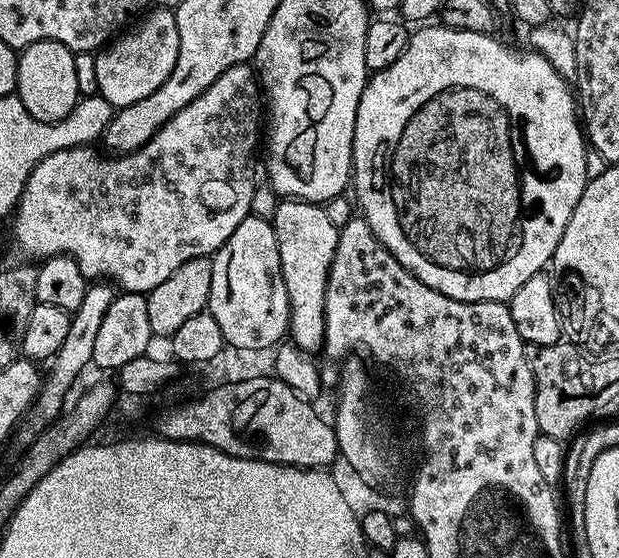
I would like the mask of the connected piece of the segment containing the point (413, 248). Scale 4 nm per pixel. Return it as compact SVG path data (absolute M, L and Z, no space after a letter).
M435 25L420 26L416 30L420 31L416 35L414 32L408 38L407 48L401 53L401 57L397 57L397 61L393 61L393 65L389 65L384 71L376 71L368 78L367 87L361 93L357 105L357 125L353 133L353 153L351 154L353 191L355 187L355 195L359 198L359 207L363 210L360 211L362 218L367 220L368 225L373 229L373 233L383 242L385 249L389 249L389 253L393 253L393 257L397 257L397 261L401 261L401 265L405 265L405 269L409 269L422 283L437 289L445 297L453 297L457 301L465 301L466 303L507 303L517 293L517 289L521 289L521 285L525 285L525 281L529 281L529 277L540 274L550 264L553 253L565 233L565 225L569 225L569 217L573 217L573 209L577 209L577 201L581 201L581 193L588 185L587 153L589 147L585 142L584 132L581 130L581 119L577 114L577 99L569 86L568 80L562 79L557 71L553 69L553 65L549 65L547 58L539 54L538 51L531 49L528 50L528 55L518 55L517 52L510 51L505 44L498 43L494 34L482 35L472 31L459 31L456 27L446 25L431 26Z

